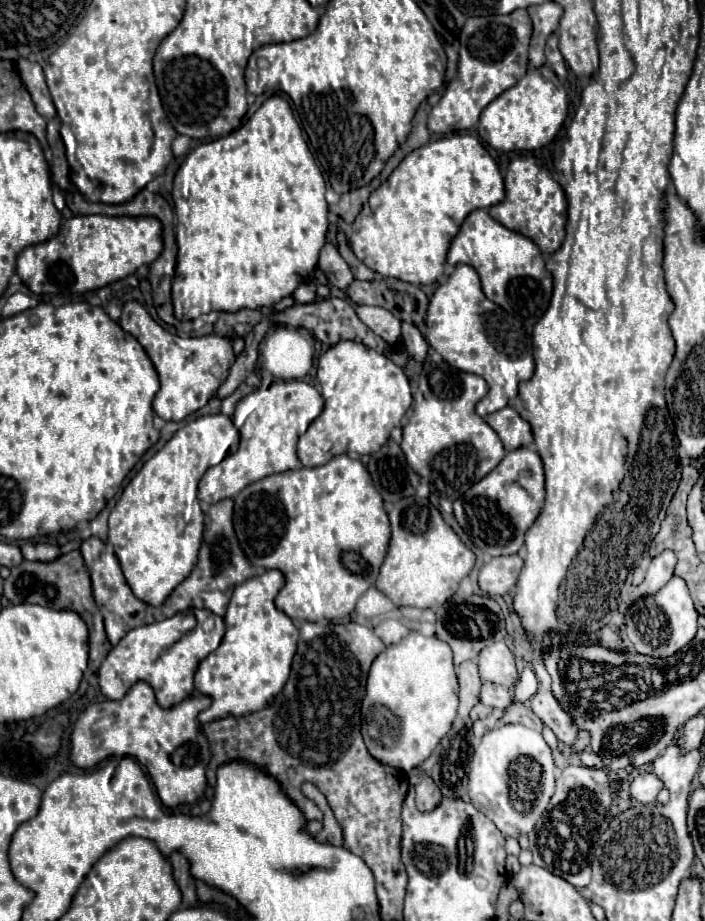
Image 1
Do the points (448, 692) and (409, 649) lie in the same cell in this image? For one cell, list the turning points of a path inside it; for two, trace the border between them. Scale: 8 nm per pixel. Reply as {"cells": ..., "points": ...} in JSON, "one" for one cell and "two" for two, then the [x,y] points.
{"cells":"one","points":[[427,672]]}

